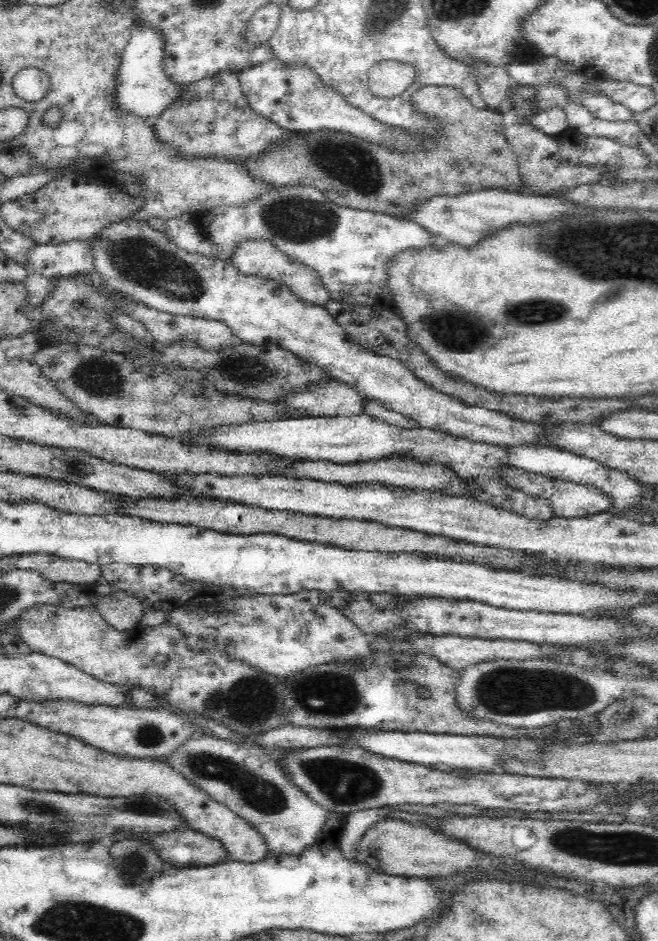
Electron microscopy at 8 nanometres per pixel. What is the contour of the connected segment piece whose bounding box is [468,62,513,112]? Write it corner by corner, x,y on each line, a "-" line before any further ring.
472,62
468,65
474,69
474,73
478,77
478,85
482,91
485,108
496,112
509,92
512,78
508,75
506,68
483,66
479,62

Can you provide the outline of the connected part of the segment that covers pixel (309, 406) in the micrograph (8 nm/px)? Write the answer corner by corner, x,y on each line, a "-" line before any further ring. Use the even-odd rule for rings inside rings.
331,380
307,392
289,395
281,402
288,407
290,415
337,417
362,413
363,399
346,383

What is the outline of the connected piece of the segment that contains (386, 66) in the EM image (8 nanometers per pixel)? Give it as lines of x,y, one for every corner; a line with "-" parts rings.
380,61
367,72
369,90
376,96
403,95
416,80
416,69
398,61

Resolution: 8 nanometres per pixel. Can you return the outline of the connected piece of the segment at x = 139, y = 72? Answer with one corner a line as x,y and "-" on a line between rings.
135,24
131,28
131,35
120,55
115,77
113,78
113,101
117,112
133,114
151,122
166,110
169,104
180,98
180,88
177,87
163,72
163,40
162,37
150,29

